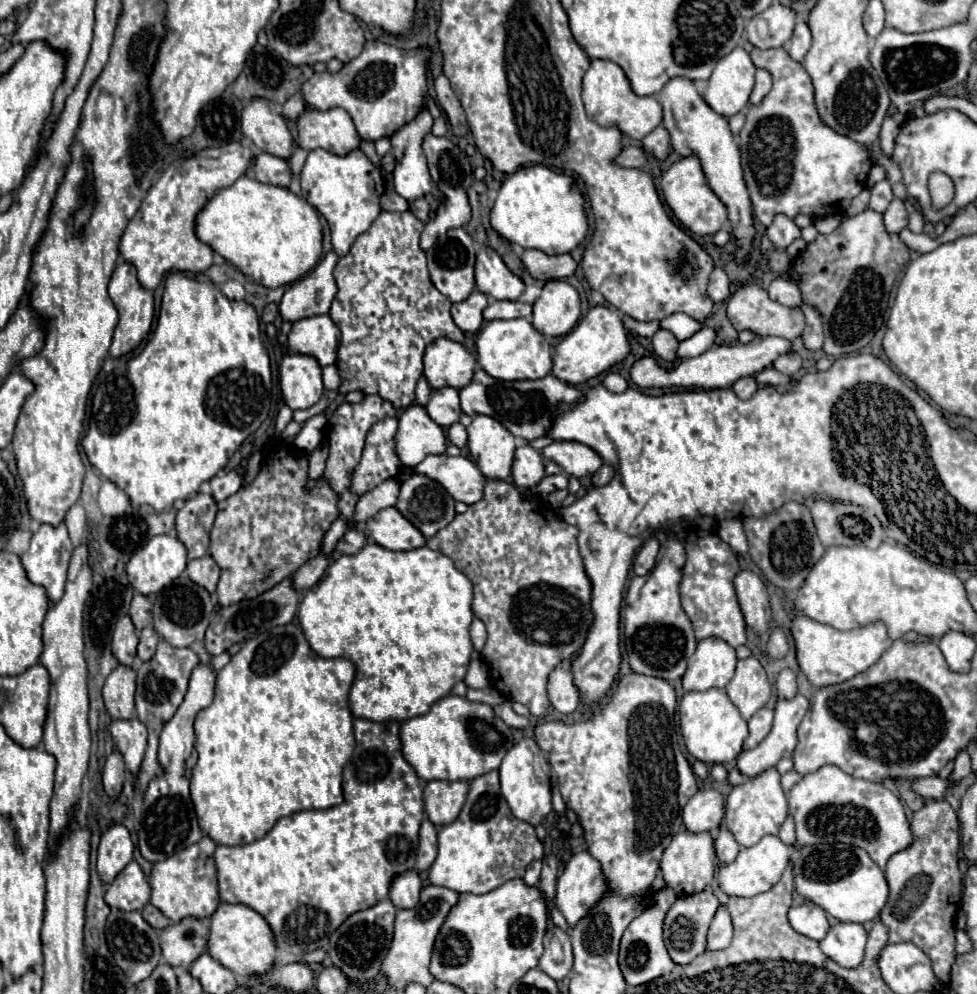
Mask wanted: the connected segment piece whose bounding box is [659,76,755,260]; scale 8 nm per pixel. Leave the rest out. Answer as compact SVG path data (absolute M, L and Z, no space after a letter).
M679 76L671 78L665 84L665 88L659 92L659 102L663 106L663 126L671 136L673 150L679 156L697 156L701 160L709 186L727 206L733 236L739 242L737 258L741 260L751 250L755 228L753 228L753 216L751 216L751 200L749 200L749 192L747 192L743 170L741 170L741 156L733 140L733 134L729 130L729 122L723 120L723 116L719 116L717 112L711 112L711 108L707 108L707 102L703 100L703 96L697 92L695 84L687 78L679 78Z

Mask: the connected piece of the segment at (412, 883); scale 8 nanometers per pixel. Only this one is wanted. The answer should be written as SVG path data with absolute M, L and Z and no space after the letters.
M409 870L395 876L389 888L389 900L397 908L415 908L415 904L419 902L419 892L421 892L421 878L415 870Z

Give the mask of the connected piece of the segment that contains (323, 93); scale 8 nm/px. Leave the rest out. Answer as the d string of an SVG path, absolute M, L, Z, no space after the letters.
M369 40L363 46L363 52L343 64L335 74L323 72L313 74L303 86L303 98L309 108L329 110L341 106L353 118L355 130L361 140L379 140L391 138L401 126L411 122L423 108L423 94L427 94L427 48L417 50L399 50L391 44L379 40Z

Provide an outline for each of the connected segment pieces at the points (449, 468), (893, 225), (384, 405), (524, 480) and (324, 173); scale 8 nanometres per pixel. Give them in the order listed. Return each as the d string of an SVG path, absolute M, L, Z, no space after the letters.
M431 454L415 466L415 472L437 480L457 502L475 504L483 498L485 476L467 456Z
M893 200L887 208L887 212L883 214L885 216L885 226L887 226L887 232L901 232L905 226L907 226L907 208L905 208L905 202L903 200Z
M373 394L373 396L365 396L363 402L359 402L359 404L349 404L349 402L341 404L333 412L333 416L329 420L329 428L327 428L329 458L327 458L327 468L323 472L323 478L327 478L331 488L341 496L339 510L341 510L343 518L351 518L353 516L355 504L359 500L359 496L349 490L349 484L351 484L351 472L353 472L353 468L357 466L357 462L361 458L361 452L363 452L363 446L365 446L365 436L367 436L369 428L375 422L379 422L383 418L389 418L389 416L397 416L397 410L393 408L393 404L383 400L381 396Z
M521 444L515 450L515 460L513 460L513 482L519 488L533 488L541 482L545 476L543 468L543 456L529 444Z
M315 148L309 152L299 180L305 200L329 222L333 250L337 256L345 256L355 238L363 234L381 212L379 196L385 192L385 180L379 168L363 154L361 148L355 148L345 156Z

